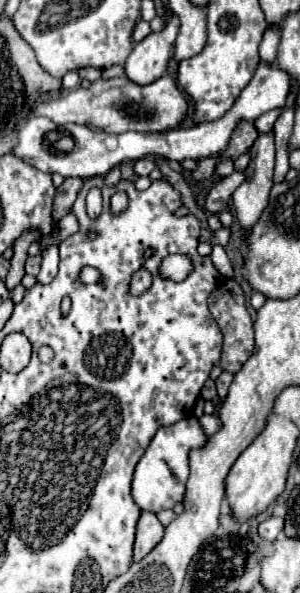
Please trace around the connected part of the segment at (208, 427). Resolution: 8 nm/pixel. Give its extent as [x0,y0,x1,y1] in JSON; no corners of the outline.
[199,414,219,436]

